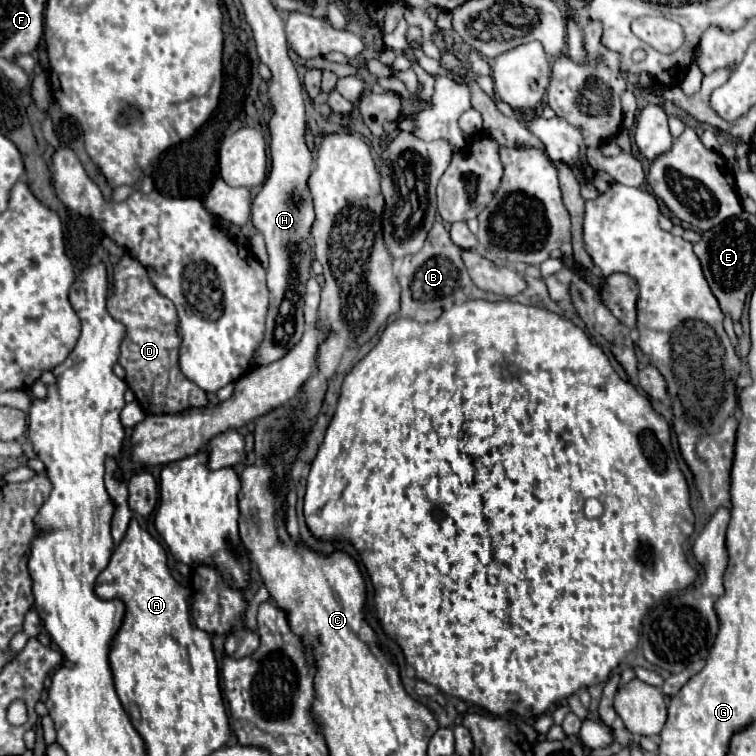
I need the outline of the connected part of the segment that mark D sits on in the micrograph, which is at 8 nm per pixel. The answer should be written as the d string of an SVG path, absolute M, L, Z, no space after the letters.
M125 254L119 264L115 266L115 292L107 302L107 310L109 314L123 322L127 328L125 340L121 344L121 356L119 356L119 364L125 370L125 382L127 386L135 392L135 398L139 402L139 406L143 408L145 414L175 414L181 412L185 408L191 406L207 406L207 394L193 384L191 380L185 378L185 374L179 370L179 348L181 348L181 336L179 336L179 318L175 312L175 306L169 298L165 298L163 294L159 294L159 290L153 286L153 282L149 280L149 274L145 270L143 264L139 264L135 258L131 258L129 254Z

